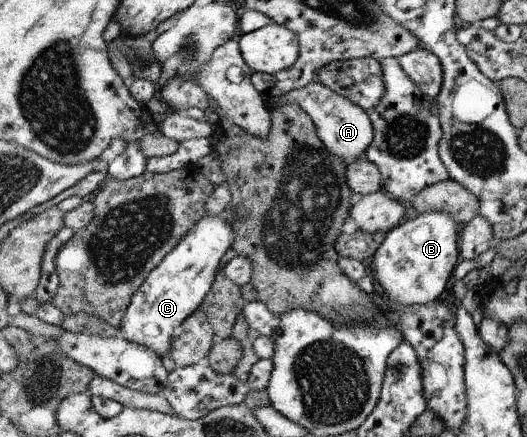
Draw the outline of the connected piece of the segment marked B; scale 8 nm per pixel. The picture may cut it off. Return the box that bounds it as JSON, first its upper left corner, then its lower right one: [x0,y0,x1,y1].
[369,211,461,305]

